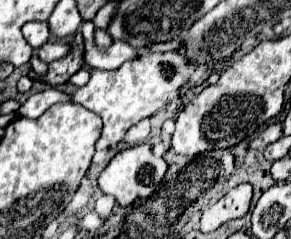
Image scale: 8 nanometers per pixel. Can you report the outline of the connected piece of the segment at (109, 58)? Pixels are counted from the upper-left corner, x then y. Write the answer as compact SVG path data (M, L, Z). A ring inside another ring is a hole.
M84 22L82 24L82 36L84 36L84 62L90 68L98 68L98 70L116 70L120 68L126 60L136 58L136 50L132 46L128 46L122 40L114 41L109 48L100 48L94 42L94 26L92 22Z

